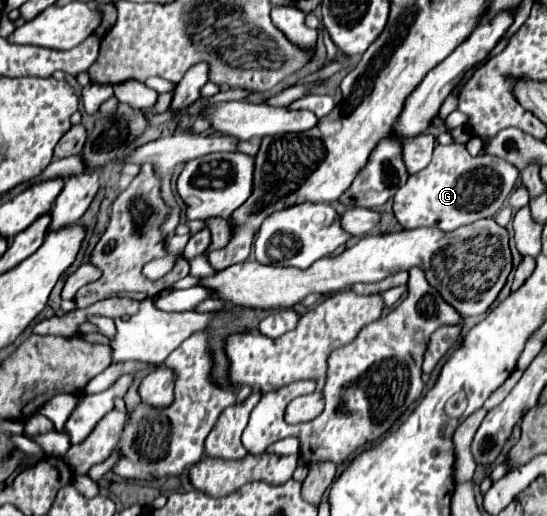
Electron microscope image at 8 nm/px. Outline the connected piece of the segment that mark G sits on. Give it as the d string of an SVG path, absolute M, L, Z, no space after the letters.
M437 144L431 164L425 170L411 174L407 184L393 196L393 212L405 230L421 226L441 226L441 230L451 232L479 218L493 218L513 192L517 178L517 168L503 158L483 154L481 162L481 154L471 156L463 144Z

